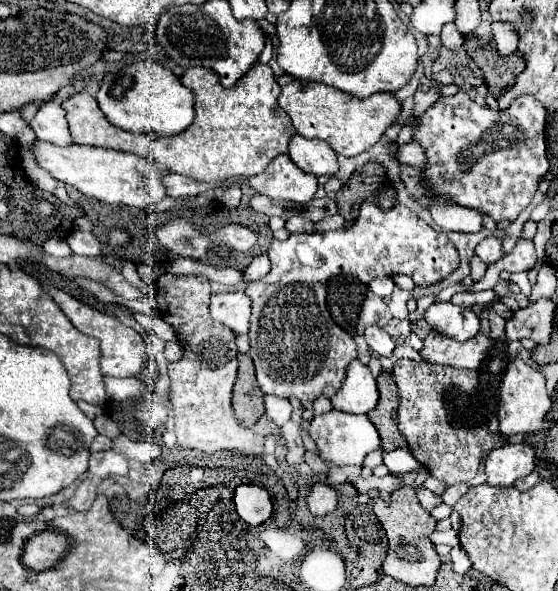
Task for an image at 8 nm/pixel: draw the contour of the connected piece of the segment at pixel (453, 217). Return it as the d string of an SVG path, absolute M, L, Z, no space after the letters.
M432 203L430 213L442 231L476 233L482 229L482 213L460 207L456 203Z

